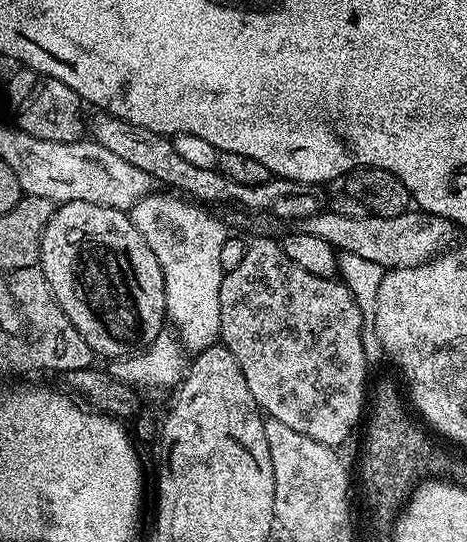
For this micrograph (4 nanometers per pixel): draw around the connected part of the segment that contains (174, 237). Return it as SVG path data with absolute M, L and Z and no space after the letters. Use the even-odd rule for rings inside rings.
M154 192L139 200L131 211L131 217L135 228L147 240L151 252L155 252L155 260L159 260L159 268L163 268L163 280L165 281L165 316L171 323L172 329L186 351L198 352L211 348L219 342L221 325L219 324L219 288L223 271L221 257L223 256L223 244L227 237L225 226L213 214L208 214L208 209L186 200L173 192Z

